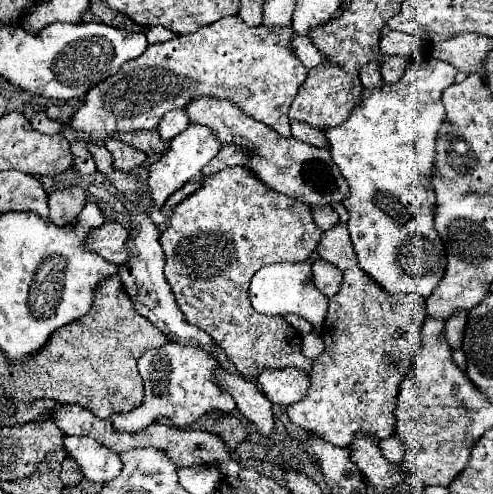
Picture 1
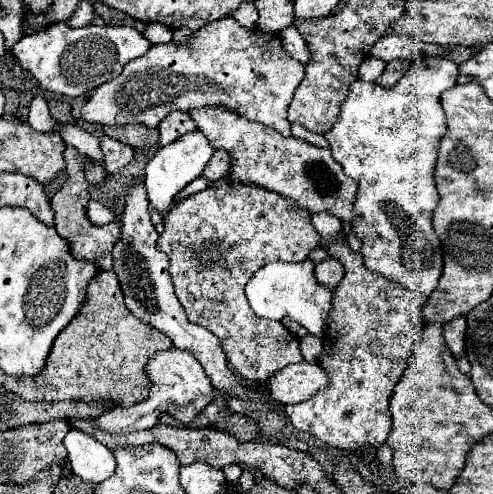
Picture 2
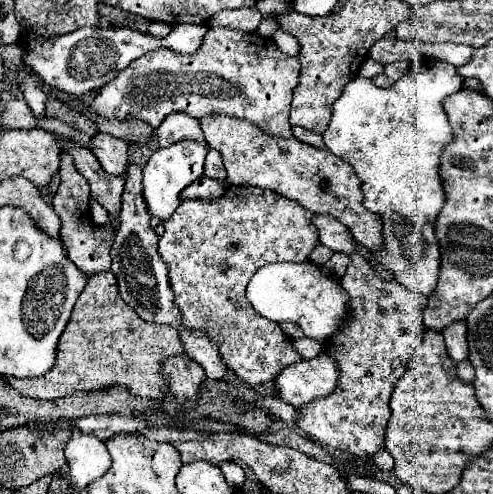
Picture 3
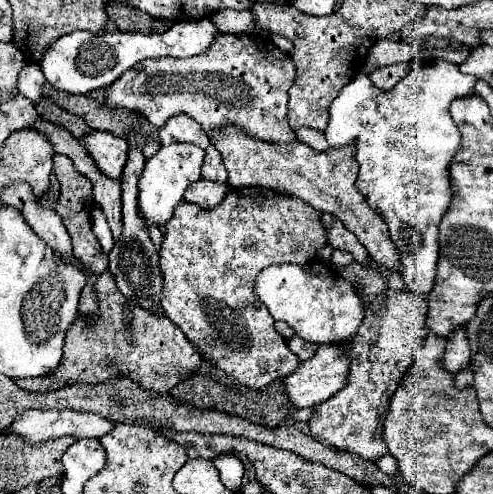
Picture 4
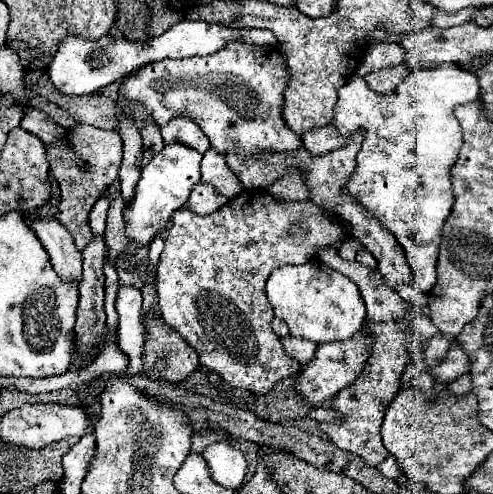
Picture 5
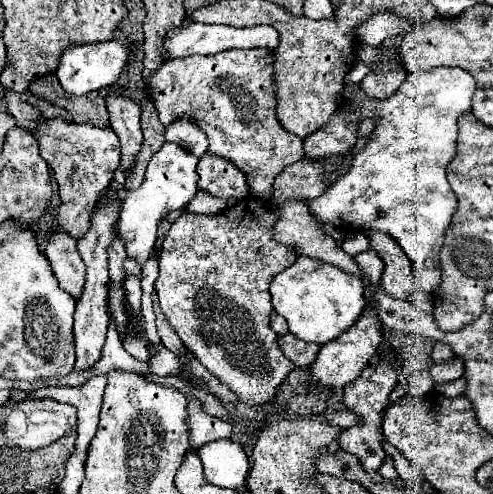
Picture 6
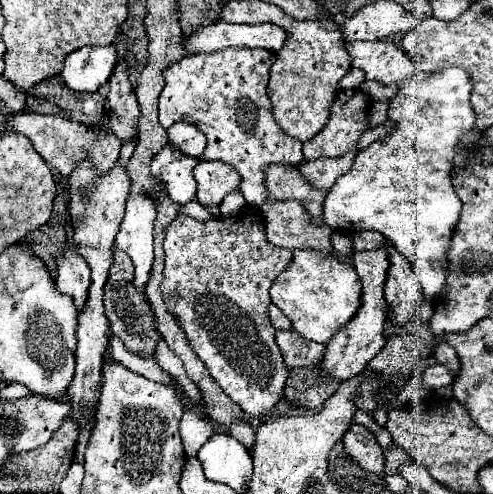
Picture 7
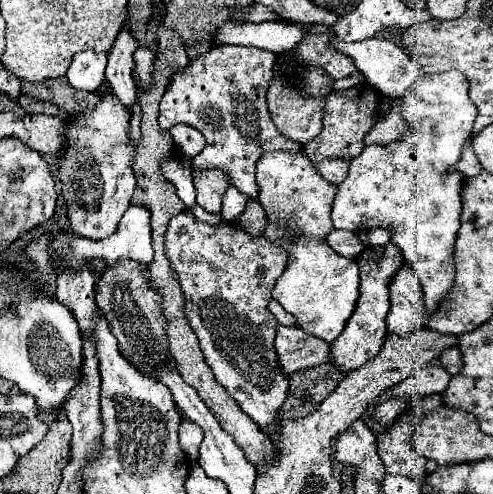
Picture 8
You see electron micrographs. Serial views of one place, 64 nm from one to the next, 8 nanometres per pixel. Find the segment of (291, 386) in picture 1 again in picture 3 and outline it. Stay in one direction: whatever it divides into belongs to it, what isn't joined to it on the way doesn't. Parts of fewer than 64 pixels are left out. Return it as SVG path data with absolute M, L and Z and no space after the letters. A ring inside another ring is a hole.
M320 352L312 360L300 360L282 370L276 378L280 398L294 408L302 408L316 398L326 398L338 386L340 368L328 352Z

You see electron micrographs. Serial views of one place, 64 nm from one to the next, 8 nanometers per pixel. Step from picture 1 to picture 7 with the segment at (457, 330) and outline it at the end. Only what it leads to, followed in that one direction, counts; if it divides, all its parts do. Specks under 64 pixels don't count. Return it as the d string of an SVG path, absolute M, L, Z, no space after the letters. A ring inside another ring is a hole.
M434 364L434 366L426 368L424 374L422 374L422 382L428 390L438 390L438 388L450 386L452 380L454 380L454 374L448 372L448 368L444 368L440 364Z

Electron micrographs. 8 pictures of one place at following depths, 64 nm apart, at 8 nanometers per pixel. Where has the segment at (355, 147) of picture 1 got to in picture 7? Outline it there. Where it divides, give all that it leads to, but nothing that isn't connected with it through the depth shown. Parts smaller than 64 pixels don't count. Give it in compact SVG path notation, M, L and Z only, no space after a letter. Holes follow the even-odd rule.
M446 68L446 70L434 72L434 74L418 72L390 100L388 118L396 122L396 128L388 134L388 138L384 142L374 142L366 150L358 152L352 168L336 180L336 184L330 188L330 192L316 188L300 172L298 164L268 164L264 168L264 186L268 190L266 200L268 202L296 200L306 208L312 222L318 226L322 226L326 222L332 230L344 230L344 232L376 230L376 232L384 234L384 238L410 260L412 270L418 276L426 298L428 300L436 298L448 280L446 254L448 254L450 240L452 240L454 228L458 224L460 208L462 208L462 202L452 186L452 164L454 164L454 154L456 154L460 136L468 134L474 126L474 110L470 104L470 90L472 90L472 80L460 68Z

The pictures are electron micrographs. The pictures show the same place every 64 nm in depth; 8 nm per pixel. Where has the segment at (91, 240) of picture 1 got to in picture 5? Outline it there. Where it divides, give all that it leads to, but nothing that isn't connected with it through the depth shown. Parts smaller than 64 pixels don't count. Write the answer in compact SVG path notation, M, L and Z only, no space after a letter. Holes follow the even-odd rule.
M76 126L66 130L66 136L46 146L46 158L52 170L52 176L60 184L60 206L56 212L56 220L66 226L66 230L74 236L78 250L82 250L92 238L92 230L88 224L88 214L100 192L104 192L116 178L122 160L122 138L116 130L100 130L94 126Z

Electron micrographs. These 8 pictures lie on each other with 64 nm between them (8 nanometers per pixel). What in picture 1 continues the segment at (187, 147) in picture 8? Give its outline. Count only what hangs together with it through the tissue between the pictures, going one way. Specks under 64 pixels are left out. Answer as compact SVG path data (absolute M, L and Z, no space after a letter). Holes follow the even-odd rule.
M172 110L162 118L162 122L158 126L158 132L160 132L162 140L168 142L174 136L182 134L188 128L188 124L190 124L190 120L188 120L188 114L184 110Z

